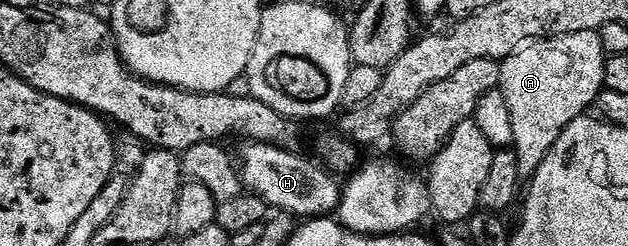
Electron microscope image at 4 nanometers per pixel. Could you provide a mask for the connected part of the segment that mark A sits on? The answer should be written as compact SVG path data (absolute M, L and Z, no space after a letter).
M586 29L536 39L501 61L499 88L503 90L509 113L513 115L513 148L524 179L530 179L537 167L541 167L563 129L598 102L605 89L608 56L602 32Z

